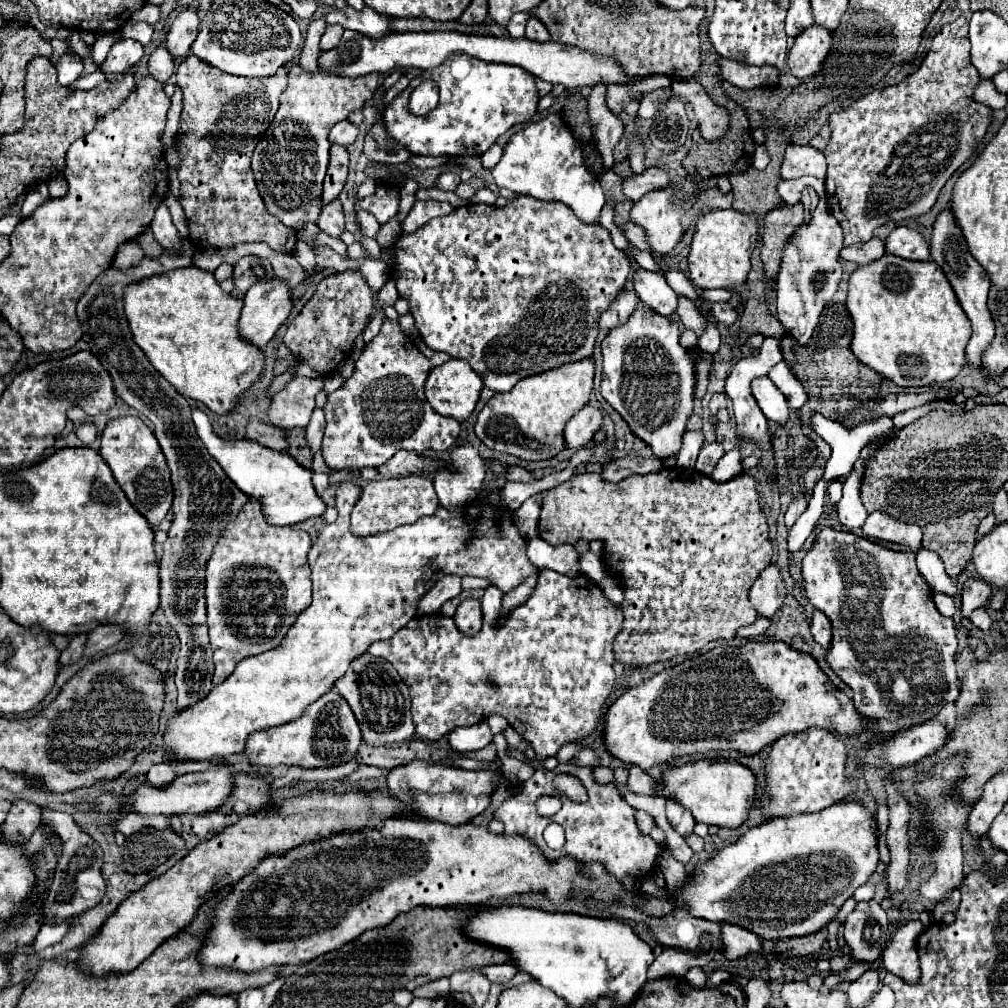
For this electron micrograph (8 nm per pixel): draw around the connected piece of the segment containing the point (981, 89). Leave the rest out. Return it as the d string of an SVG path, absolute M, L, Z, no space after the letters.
M982 79L976 85L972 97L976 97L978 103L988 105L990 109L1004 109L1004 105L1006 105L1006 95L1004 93L998 93L996 87L994 87L994 83L990 79Z

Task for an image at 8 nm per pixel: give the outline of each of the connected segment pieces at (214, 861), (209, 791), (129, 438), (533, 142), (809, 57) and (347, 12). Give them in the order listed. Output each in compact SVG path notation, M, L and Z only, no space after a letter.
M308 791L298 797L288 797L280 803L272 803L256 815L242 817L234 825L214 835L210 841L196 845L164 875L152 879L140 891L126 897L116 913L104 923L98 937L84 943L78 961L82 961L86 971L90 969L90 973L98 975L130 973L130 969L148 959L154 949L158 949L166 939L174 937L178 931L186 929L192 923L196 911L216 889L216 883L220 891L226 885L236 885L242 875L250 873L250 869L254 869L254 865L264 857L280 855L296 849L298 845L326 839L338 833L380 829L386 819L412 813L412 805L390 799L380 791Z
M212 765L202 773L188 773L174 779L172 785L156 789L150 785L138 787L138 793L130 797L130 811L138 815L182 815L182 813L210 813L222 805L232 793L232 767L230 765Z
M118 417L108 421L106 429L102 431L100 455L112 469L118 485L122 487L134 509L146 517L150 527L160 525L160 521L172 507L174 493L170 483L170 469L150 427L140 417Z
M558 113L546 115L542 121L526 125L520 133L512 135L503 149L500 163L490 171L498 187L510 189L520 195L530 195L540 201L560 201L588 225L600 225L600 211L606 203L598 177L586 167L580 141L574 139Z
M812 25L804 29L796 39L794 47L788 53L788 67L794 77L800 81L808 81L810 77L818 75L822 69L822 61L832 49L832 35L818 27Z
M352 7L332 9L330 19L326 19L326 21L328 23L338 23L344 29L358 31L358 33L362 33L366 37L372 37L372 39L384 37L388 33L388 27L390 27L390 17L382 17L370 7L364 7L362 11L356 11Z

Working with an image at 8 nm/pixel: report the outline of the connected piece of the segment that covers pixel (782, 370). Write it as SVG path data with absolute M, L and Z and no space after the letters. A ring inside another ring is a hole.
M784 361L776 363L776 365L770 369L768 377L770 377L770 379L776 383L776 387L786 395L788 405L790 405L792 409L802 409L802 405L804 405L806 399L808 399L808 393L806 393L806 389L802 387L802 383L794 377L794 373L790 371L790 367L788 367Z

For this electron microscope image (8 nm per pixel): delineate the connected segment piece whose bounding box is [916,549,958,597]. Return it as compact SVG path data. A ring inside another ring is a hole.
M918 549L916 553L916 561L918 561L918 571L920 575L926 579L926 583L930 585L930 589L934 593L946 593L950 597L954 597L957 593L957 584L950 579L950 576L944 571L942 559L928 549Z

